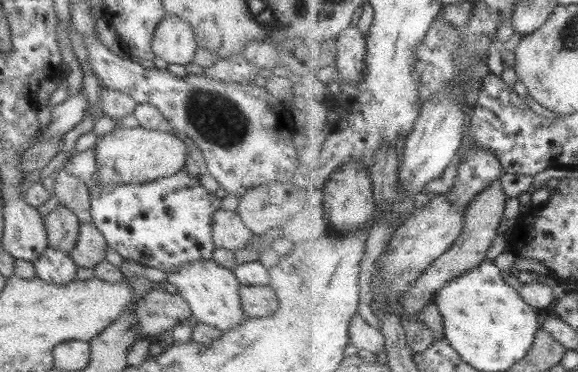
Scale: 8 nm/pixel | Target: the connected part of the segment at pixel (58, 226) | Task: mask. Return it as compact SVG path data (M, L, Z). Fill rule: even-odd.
M59 204L44 216L43 222L48 246L58 249L68 257L78 238L80 222L75 214Z

